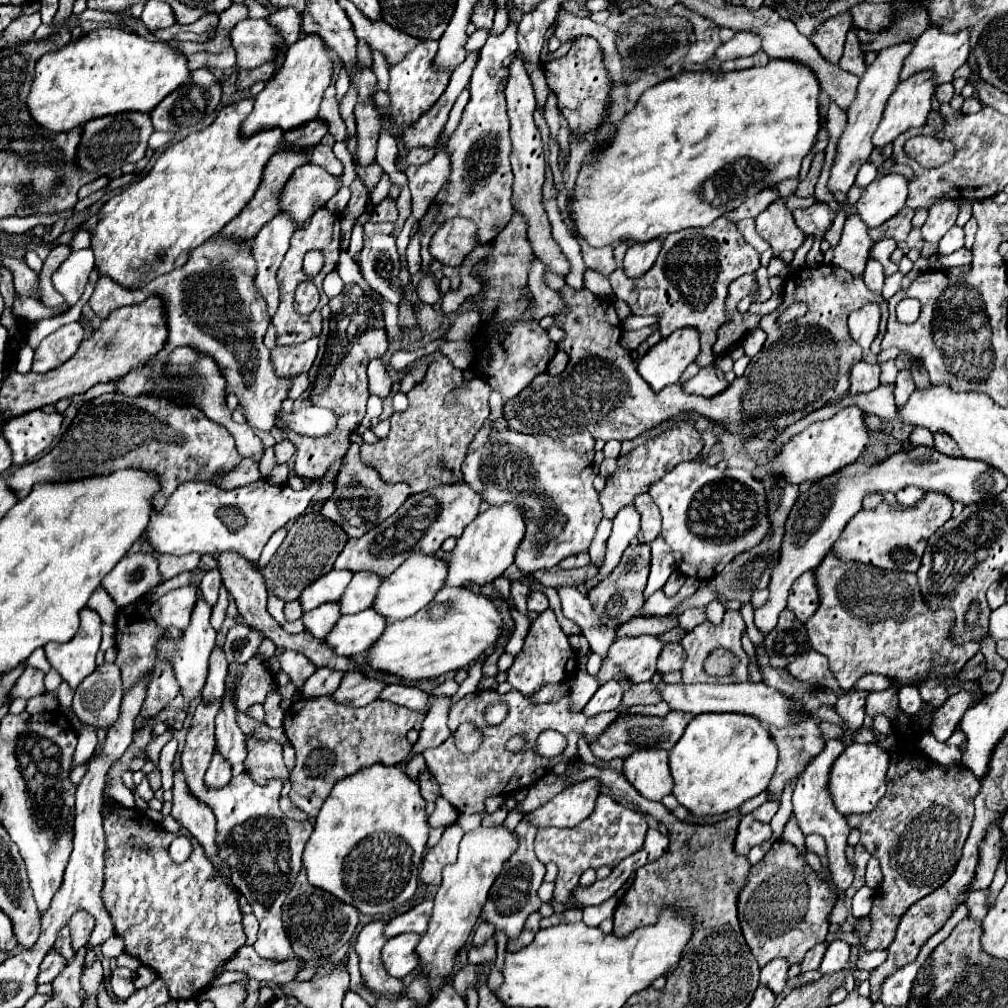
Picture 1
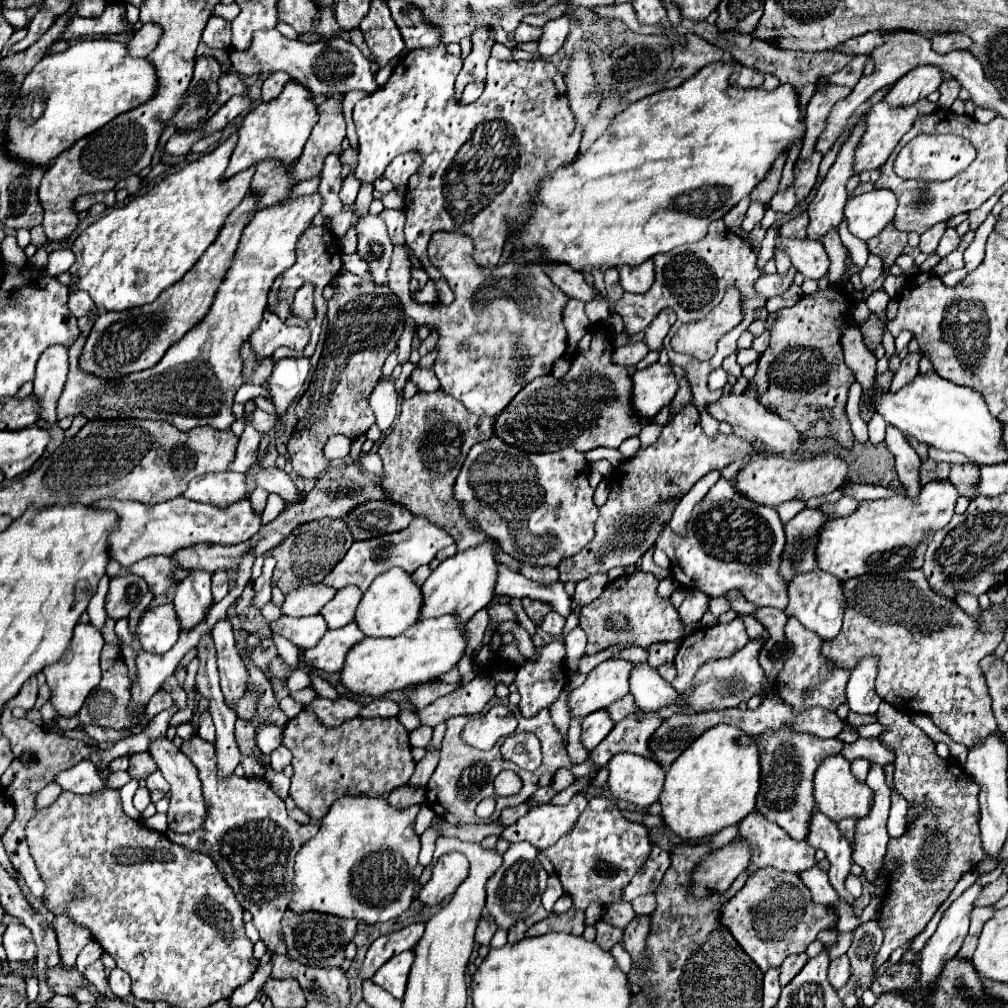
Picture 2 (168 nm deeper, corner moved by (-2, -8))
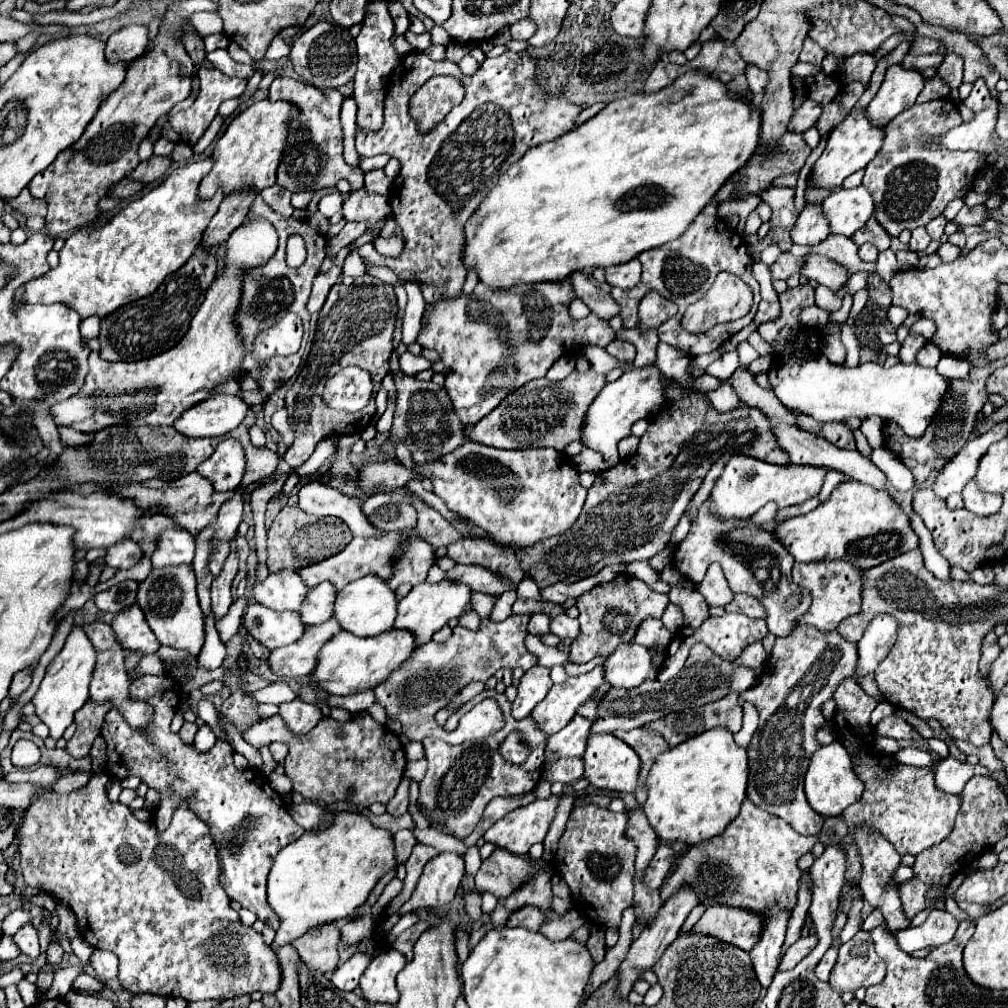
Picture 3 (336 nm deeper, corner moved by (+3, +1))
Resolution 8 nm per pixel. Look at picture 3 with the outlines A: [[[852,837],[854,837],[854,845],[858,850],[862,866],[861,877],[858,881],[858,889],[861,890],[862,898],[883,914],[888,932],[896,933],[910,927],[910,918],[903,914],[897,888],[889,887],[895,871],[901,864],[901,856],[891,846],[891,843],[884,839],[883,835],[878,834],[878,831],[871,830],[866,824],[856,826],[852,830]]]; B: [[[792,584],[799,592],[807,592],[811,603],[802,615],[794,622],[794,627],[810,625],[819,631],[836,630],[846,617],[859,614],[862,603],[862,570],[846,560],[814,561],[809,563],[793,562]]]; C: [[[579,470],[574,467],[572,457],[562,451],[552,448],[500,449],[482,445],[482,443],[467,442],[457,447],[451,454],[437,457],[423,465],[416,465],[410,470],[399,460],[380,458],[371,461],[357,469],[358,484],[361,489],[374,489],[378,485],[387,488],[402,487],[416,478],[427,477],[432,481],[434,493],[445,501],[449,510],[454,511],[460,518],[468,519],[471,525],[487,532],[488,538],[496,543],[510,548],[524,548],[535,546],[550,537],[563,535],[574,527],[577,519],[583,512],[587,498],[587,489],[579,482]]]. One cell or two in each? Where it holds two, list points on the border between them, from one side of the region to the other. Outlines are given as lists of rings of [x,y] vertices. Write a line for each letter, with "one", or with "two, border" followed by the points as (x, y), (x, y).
A: one
B: one
C: one

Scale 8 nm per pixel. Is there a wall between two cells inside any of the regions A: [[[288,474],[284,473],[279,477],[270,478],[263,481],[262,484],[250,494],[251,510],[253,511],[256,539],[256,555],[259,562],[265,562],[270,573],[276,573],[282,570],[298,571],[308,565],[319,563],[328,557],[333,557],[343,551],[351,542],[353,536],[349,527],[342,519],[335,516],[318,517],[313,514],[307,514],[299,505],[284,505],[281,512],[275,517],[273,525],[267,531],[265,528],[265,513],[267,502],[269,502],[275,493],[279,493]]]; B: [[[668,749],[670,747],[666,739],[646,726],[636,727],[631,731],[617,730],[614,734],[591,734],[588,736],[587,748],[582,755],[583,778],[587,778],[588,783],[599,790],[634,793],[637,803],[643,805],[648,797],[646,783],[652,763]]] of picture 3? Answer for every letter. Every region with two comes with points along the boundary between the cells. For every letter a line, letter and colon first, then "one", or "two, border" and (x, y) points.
A: two, border (268, 531), (265, 542), (267, 552), (265, 562)
B: two, border (614, 733), (629, 745), (639, 757), (638, 780), (634, 792)

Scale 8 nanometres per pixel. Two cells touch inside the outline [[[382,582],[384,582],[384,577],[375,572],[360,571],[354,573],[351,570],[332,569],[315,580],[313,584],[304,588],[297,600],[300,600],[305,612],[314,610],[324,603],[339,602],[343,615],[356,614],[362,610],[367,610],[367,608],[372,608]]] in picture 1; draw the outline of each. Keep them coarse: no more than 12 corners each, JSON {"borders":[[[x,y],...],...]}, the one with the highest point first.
{"borders":[[[332,569],[304,588],[305,612],[339,602],[354,574]],[[355,572],[340,597],[343,615],[372,608],[384,577]]]}

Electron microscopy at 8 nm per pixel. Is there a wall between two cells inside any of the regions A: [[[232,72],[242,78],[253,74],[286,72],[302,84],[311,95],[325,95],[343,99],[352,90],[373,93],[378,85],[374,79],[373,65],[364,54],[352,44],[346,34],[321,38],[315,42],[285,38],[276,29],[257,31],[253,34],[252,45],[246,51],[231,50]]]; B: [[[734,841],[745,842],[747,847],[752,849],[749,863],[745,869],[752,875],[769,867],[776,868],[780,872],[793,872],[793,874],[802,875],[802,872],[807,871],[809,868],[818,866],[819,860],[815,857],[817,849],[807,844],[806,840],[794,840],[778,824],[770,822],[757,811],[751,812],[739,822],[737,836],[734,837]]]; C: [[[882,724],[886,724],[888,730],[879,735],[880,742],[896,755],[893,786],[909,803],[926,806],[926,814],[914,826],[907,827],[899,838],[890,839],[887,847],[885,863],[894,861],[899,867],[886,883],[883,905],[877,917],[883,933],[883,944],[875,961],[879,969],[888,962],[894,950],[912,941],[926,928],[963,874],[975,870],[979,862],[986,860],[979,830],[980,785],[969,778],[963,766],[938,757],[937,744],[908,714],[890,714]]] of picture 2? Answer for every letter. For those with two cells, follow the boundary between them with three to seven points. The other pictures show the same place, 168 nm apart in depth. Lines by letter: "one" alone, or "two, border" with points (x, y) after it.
A: one
B: one
C: one

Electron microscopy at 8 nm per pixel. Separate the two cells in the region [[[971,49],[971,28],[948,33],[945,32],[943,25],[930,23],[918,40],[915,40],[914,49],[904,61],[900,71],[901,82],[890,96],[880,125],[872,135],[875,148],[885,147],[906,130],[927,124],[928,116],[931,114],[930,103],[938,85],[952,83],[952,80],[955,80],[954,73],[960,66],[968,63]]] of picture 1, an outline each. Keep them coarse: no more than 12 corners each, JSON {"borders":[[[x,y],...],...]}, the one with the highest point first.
{"borders":[[[930,23],[904,61],[900,80],[931,70],[952,83],[968,63],[971,28]],[[918,71],[899,82],[872,135],[885,147],[926,125],[937,77]]]}

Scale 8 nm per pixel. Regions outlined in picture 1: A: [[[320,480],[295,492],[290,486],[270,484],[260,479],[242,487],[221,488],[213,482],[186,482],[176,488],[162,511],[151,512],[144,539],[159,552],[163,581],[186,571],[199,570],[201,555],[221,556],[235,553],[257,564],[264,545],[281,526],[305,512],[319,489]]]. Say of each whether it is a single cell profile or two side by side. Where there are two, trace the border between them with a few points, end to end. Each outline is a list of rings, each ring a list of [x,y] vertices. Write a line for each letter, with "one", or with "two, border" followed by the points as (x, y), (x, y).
A: two, border (161, 555), (163, 553), (182, 555), (193, 551), (200, 555)

